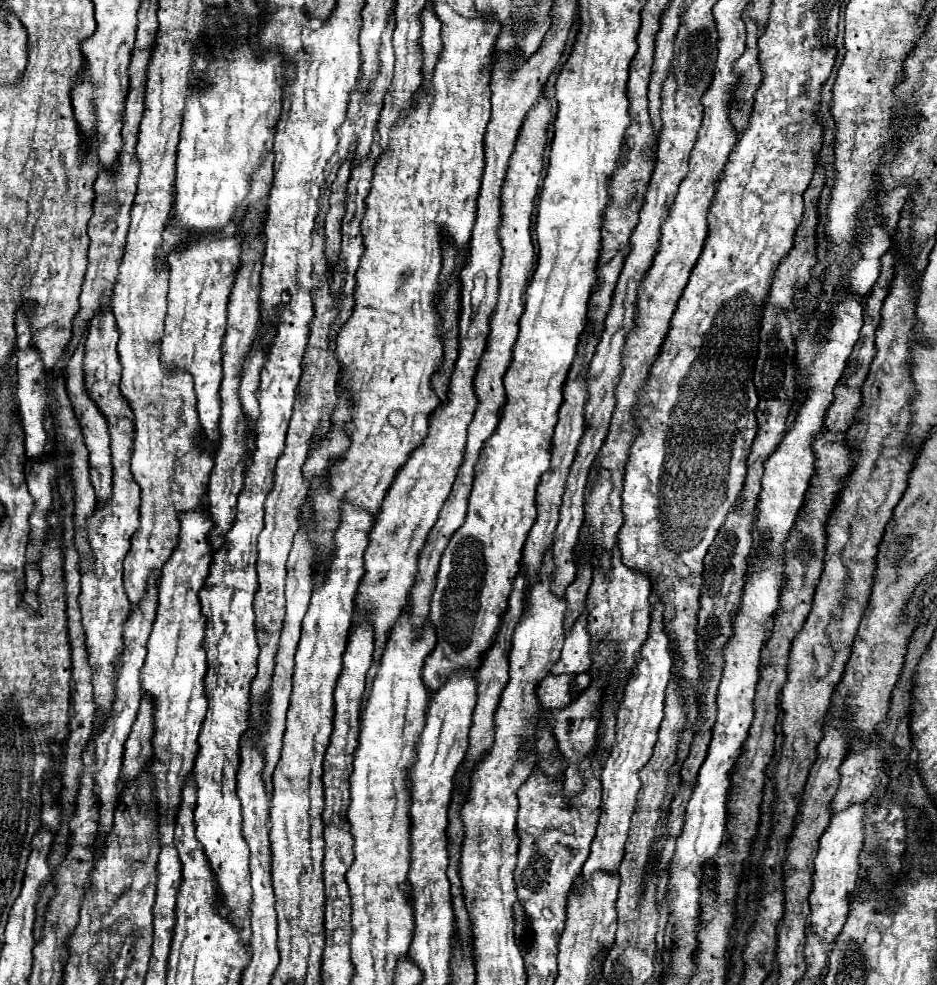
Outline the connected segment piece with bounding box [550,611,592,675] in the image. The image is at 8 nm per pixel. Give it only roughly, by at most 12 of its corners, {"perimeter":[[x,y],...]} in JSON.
{"perimeter":[[586,611],[564,641],[550,675],[578,675],[588,671],[590,637]]}

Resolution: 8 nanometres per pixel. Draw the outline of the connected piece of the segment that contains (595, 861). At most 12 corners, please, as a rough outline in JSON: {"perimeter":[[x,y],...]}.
{"perimeter":[[656,601],[604,763],[582,875],[618,871],[672,677]]}

